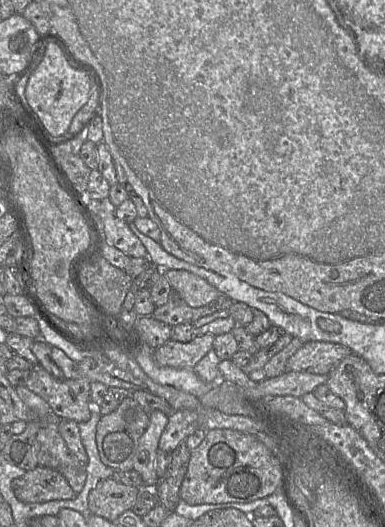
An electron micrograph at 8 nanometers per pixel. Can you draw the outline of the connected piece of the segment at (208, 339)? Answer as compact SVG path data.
M204 334L194 336L187 343L168 340L154 349L153 358L157 364L172 368L194 368L195 365L213 348L215 336Z

